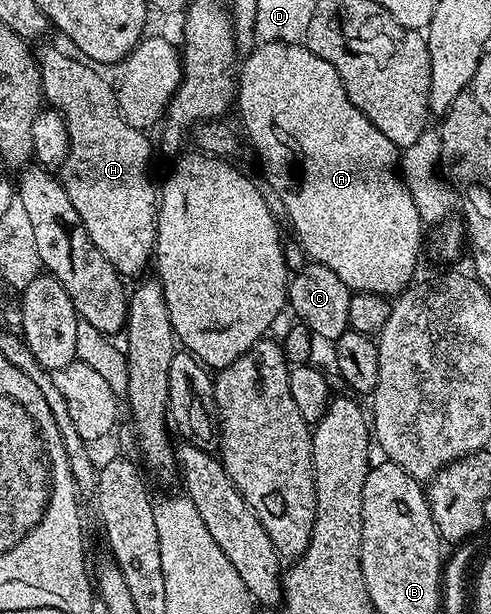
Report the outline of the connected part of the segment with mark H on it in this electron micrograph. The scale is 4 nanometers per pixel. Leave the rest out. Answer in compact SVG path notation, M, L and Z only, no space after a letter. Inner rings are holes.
M45 48L36 53L37 65L41 71L41 91L46 105L52 106L65 119L69 135L69 153L63 165L63 183L71 206L75 206L83 222L83 230L95 242L99 254L115 266L122 277L140 277L145 267L150 267L155 256L157 242L157 205L158 193L155 191L155 180L149 177L149 163L153 160L153 148L142 129L129 126L124 121L117 101L117 89L109 85L100 76L92 63L68 56L57 48Z

